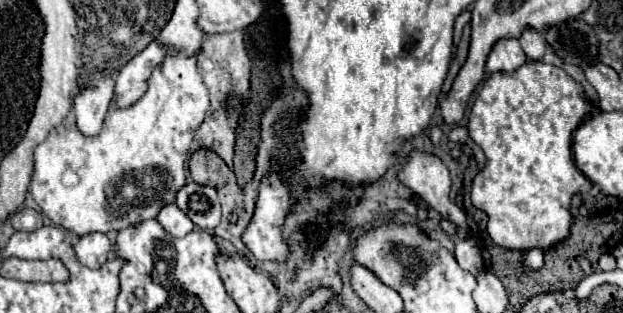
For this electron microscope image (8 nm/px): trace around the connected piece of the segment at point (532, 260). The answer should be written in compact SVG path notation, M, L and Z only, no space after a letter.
M530 249L526 255L524 255L524 265L526 267L532 267L532 269L540 269L542 267L542 261L544 259L544 251L542 249Z

